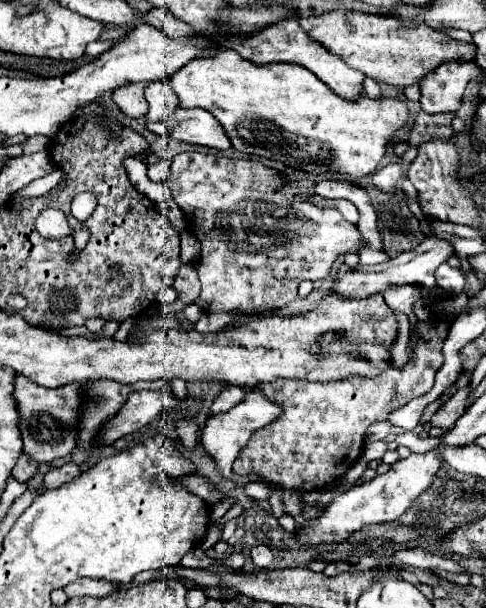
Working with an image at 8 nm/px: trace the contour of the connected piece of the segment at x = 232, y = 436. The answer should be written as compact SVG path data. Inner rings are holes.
M249 391L245 395L245 399L237 407L229 409L227 413L219 413L219 415L213 415L213 417L207 419L205 429L201 433L201 445L203 445L205 453L215 461L215 467L217 467L217 471L219 471L219 475L223 479L231 479L237 485L250 482L269 484L267 481L263 481L258 475L249 475L247 477L235 475L233 473L233 461L239 457L239 451L247 445L247 441L253 435L253 431L257 431L257 429L269 425L271 421L275 421L279 417L279 413L281 413L281 409L271 399L267 399L261 393Z

